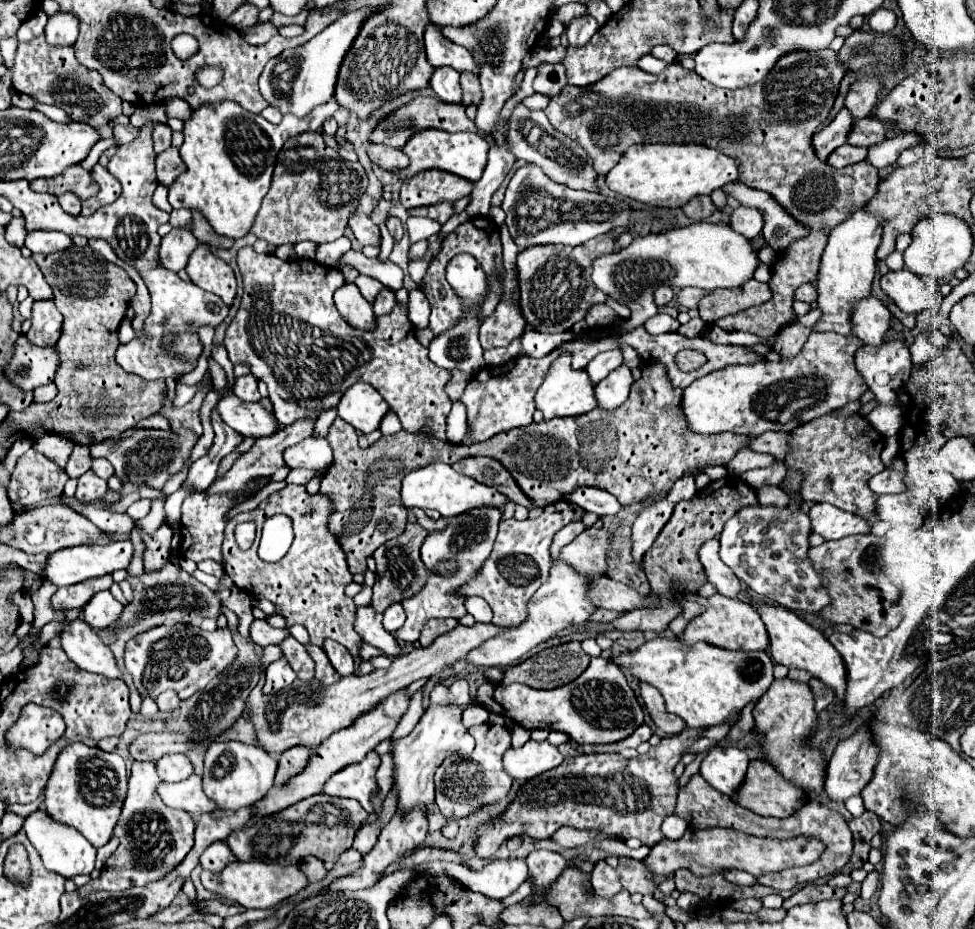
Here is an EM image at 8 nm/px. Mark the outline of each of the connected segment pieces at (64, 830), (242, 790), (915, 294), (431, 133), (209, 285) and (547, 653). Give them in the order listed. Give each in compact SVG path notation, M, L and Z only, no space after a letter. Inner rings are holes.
M38 808L30 816L24 818L22 830L26 832L32 846L38 850L38 854L48 870L58 872L66 878L72 878L76 874L90 874L94 870L96 848L92 844L88 844L88 840L84 840L84 836L80 836L80 832L74 832L72 826L66 826L66 824L54 820L52 816L48 816L48 812L44 808Z
M214 742L206 750L206 760L204 760L204 794L222 810L238 810L242 806L252 806L258 800L266 796L266 792L272 788L272 780L276 774L278 762L264 752L260 746L254 744L240 744L240 742ZM220 758L224 758L224 768L226 774L224 778L214 778L214 768L220 766Z
M890 270L880 278L880 288L892 298L892 302L908 314L922 312L930 306L930 296L924 282L910 270Z
M424 128L420 132L412 134L410 140L400 150L410 158L410 164L406 168L392 172L400 178L400 182L406 182L412 176L416 176L418 172L432 170L432 168L446 170L446 172L452 172L456 176L462 176L466 180L476 182L476 180L480 180L480 176L486 168L490 144L484 136L474 134L474 132L456 132L456 134L452 134L452 132L444 132L444 130L438 130L438 128Z
M198 244L198 248L190 254L186 272L196 286L206 292L220 296L228 306L236 296L236 278L232 268L212 254L208 244Z
M570 640L546 648L520 664L508 666L502 682L520 682L532 688L556 688L576 680L586 670L588 662L590 656L580 648L580 642Z

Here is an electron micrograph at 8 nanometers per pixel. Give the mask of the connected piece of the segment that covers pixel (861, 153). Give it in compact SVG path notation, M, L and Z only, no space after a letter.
M842 144L838 146L830 156L828 156L828 164L836 166L836 168L842 168L842 166L848 166L848 164L856 164L856 162L862 162L864 156L866 156L866 148L860 148L860 146L852 146L852 144Z

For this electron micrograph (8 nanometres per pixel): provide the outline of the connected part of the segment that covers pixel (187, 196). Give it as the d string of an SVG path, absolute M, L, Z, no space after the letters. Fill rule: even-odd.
M232 100L194 108L182 128L184 142L180 146L180 158L186 170L168 188L172 208L196 208L218 234L242 238L248 234L252 220L256 218L262 196L268 192L274 162L284 142L304 130L320 130L324 120L336 110L336 100L330 100L328 104L314 108L304 120L284 116L280 124L272 124ZM230 152L234 152L234 160Z

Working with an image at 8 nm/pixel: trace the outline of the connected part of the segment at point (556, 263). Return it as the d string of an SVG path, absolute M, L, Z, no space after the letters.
M608 234L596 236L580 246L546 244L530 246L518 254L518 282L520 282L520 306L528 324L538 332L564 332L582 320L588 308L596 302L604 302L606 296L592 288L590 272L592 260L604 252L614 252L614 240Z

